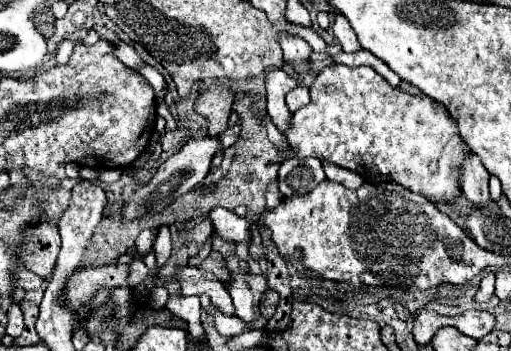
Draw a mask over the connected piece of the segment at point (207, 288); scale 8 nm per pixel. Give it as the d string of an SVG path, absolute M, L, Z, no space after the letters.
M180 265L176 267L176 273L172 275L172 281L178 283L180 295L208 295L212 303L224 313L224 315L234 315L234 303L230 301L230 293L218 281L210 271L200 269L200 267L190 267L190 265Z

